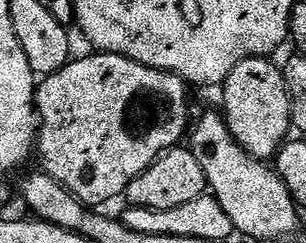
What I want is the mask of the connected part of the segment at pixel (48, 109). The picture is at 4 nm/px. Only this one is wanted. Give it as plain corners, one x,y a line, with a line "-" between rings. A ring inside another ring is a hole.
104,52
90,53
90,58
74,57
59,72
48,75
45,82
36,87
35,105
37,108
37,117
39,119
39,129
35,143
36,157
41,157
40,169
46,174
50,174
63,188
71,191
75,197
90,208
101,208
104,202
109,202
112,198
120,199
125,193
125,189
134,182
140,174
147,172
155,159
164,154
166,150
172,150
173,147
182,145
183,139
190,133
191,117
189,118
189,90
185,79
172,74
166,70
156,70
150,66
144,66
142,62
136,62
126,58
123,54
106,54

